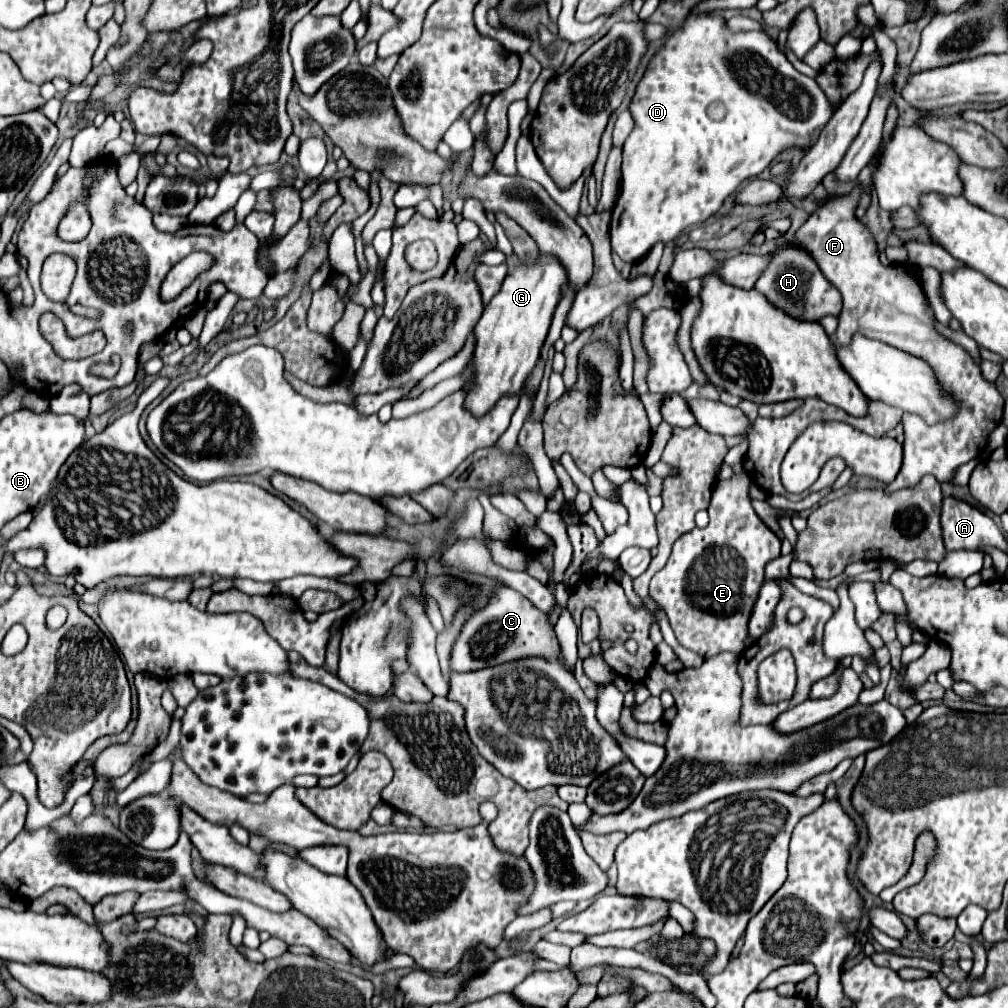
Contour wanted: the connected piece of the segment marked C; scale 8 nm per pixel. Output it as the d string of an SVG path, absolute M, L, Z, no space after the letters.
M498 588L490 594L488 604L462 626L460 636L452 646L450 668L456 672L470 672L484 666L518 660L522 656L556 656L562 662L560 646L554 628L548 624L546 612L532 606L530 600L524 598L520 592L512 588Z

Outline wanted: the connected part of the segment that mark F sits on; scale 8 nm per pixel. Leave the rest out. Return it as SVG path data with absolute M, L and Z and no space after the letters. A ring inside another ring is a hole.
M854 188L848 196L830 200L826 206L814 212L794 234L790 234L786 242L808 250L808 254L816 258L816 264L820 266L824 278L828 278L828 282L832 282L832 286L840 290L844 306L838 316L836 342L848 344L854 332L862 332L872 340L880 340L912 356L924 358L924 362L932 366L936 380L960 404L954 418L938 424L926 424L924 418L920 418L920 414L902 416L904 424L902 468L900 474L894 478L894 482L886 486L886 490L894 492L900 488L912 488L926 474L936 476L940 482L948 482L954 478L958 466L978 458L984 452L990 432L1002 420L1004 398L1000 396L1000 392L992 382L986 382L982 378L978 364L974 364L974 360L962 346L946 340L934 330L932 310L926 306L920 282L912 274L908 274L904 266L884 268L880 264L870 230L864 224L860 224L854 216L860 192L864 192L864 188ZM860 318L870 318L870 322L866 320L862 324ZM874 318L884 318L884 324L874 326L876 324Z

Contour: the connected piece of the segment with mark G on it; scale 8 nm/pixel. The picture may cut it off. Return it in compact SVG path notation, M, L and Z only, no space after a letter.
M538 252L538 258L532 264L522 262L516 270L506 274L500 292L494 294L474 328L476 350L472 362L476 374L464 386L468 390L466 406L474 416L484 416L504 394L520 394L524 380L540 356L554 310L566 284L568 274L564 266L552 254L544 252Z

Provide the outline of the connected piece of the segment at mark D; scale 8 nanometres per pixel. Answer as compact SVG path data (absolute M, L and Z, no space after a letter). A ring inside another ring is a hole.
M688 14L680 28L676 28L674 32L670 32L666 44L650 58L646 72L642 76L642 80L636 86L634 98L628 106L632 118L634 118L634 128L630 132L630 136L624 142L622 148L622 188L620 188L620 196L612 208L612 250L628 264L636 264L656 242L670 242L676 240L676 236L680 232L684 232L688 226L698 224L708 220L720 206L722 202L736 192L736 188L752 176L758 176L772 160L778 152L790 148L790 146L798 146L808 150L816 138L820 136L822 128L826 126L826 122L832 118L832 104L826 100L824 92L820 90L820 86L816 82L812 82L812 78L800 74L784 56L784 52L776 46L774 40L770 40L764 32L730 32L726 26L726 20L722 16L712 16L712 14ZM712 110L720 110L722 118L714 118L710 112Z

